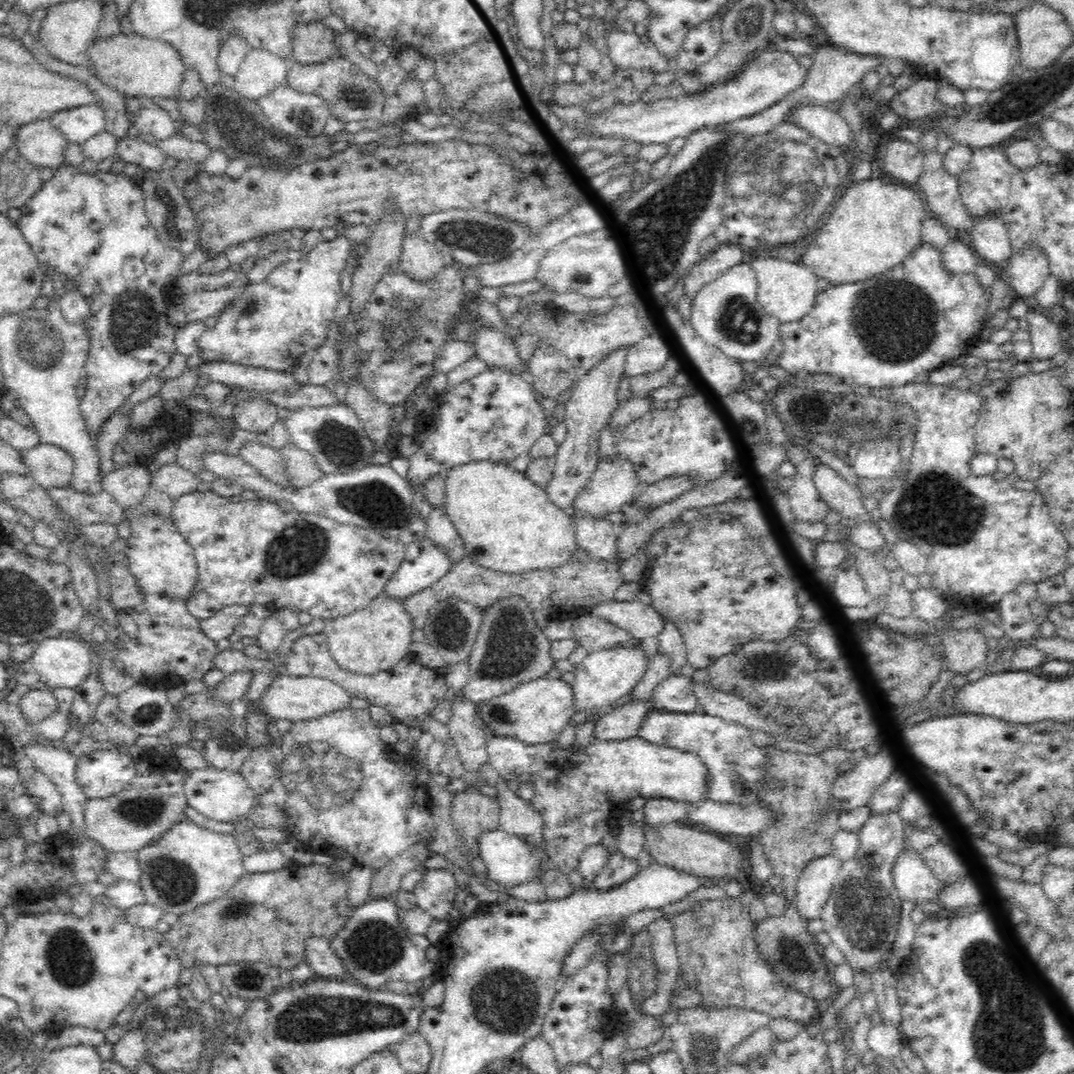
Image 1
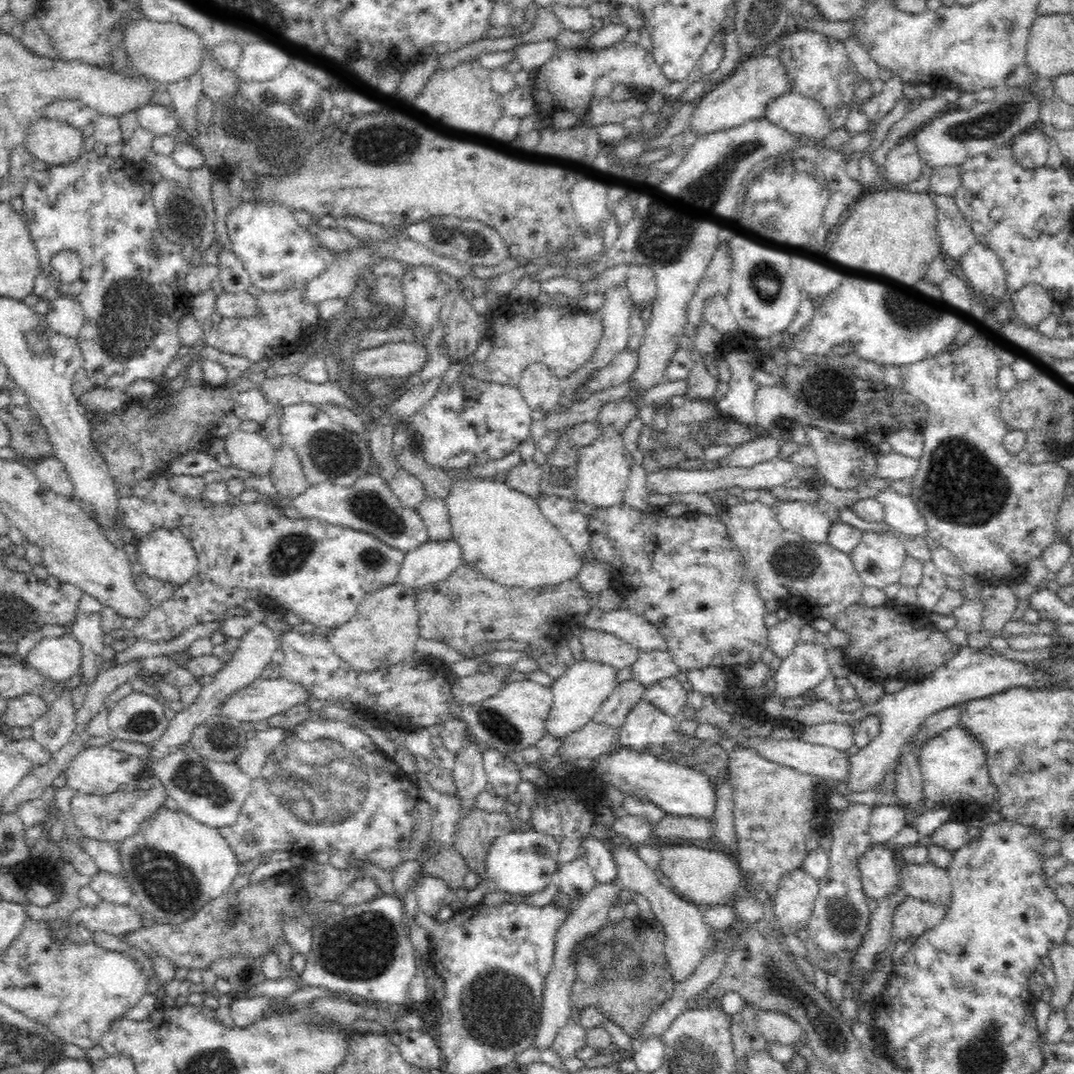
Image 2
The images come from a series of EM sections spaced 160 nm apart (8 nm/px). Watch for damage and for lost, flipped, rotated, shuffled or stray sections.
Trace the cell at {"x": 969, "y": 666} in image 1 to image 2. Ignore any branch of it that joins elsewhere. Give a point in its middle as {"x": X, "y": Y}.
{"x": 997, "y": 614}

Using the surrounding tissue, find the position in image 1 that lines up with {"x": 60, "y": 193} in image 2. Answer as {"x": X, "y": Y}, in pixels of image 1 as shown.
{"x": 62, "y": 201}

